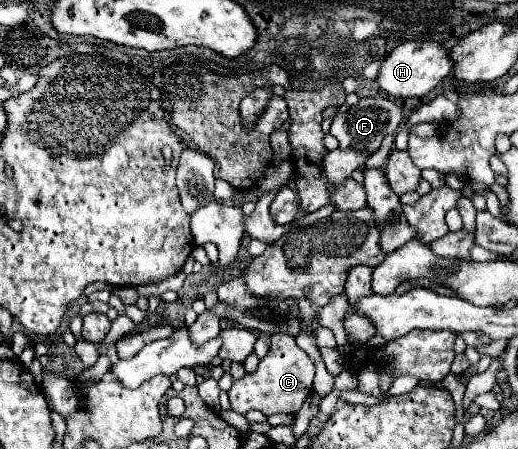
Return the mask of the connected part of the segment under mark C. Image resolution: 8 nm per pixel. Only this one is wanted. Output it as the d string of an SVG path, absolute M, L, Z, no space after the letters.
M276 333L272 335L272 345L268 355L260 361L256 373L244 375L242 379L234 381L232 389L228 391L232 411L246 415L252 409L262 411L264 415L276 413L296 413L306 397L312 393L312 381L315 376L315 364L298 345L292 335Z

